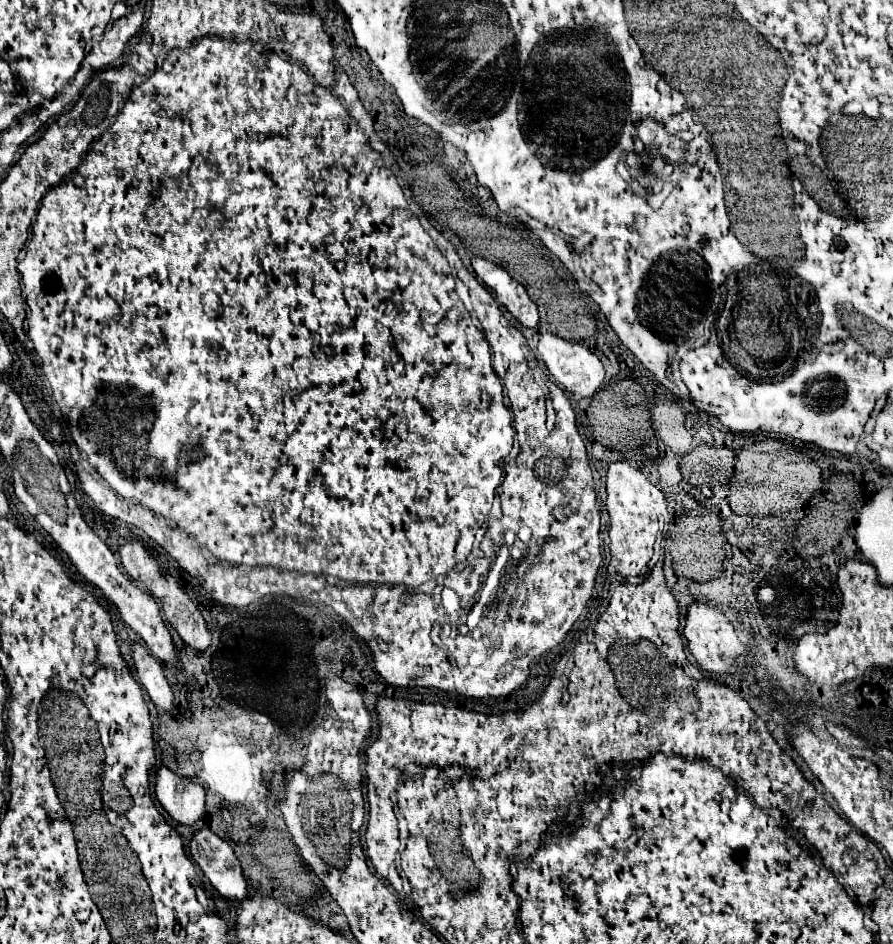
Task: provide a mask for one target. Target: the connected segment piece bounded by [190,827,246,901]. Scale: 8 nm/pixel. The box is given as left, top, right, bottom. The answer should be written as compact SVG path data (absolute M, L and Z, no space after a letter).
M208 827L196 831L190 841L190 855L222 897L230 901L240 901L246 897L242 867L232 847L214 831Z

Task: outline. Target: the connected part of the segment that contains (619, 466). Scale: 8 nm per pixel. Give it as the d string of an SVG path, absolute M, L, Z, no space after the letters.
M628 461L610 463L606 469L606 509L610 515L610 565L608 577L614 581L626 581L634 575L644 575L648 571L648 561L652 557L652 545L658 533L658 521L666 521L668 509L666 499L658 487L654 487L646 475L632 467Z

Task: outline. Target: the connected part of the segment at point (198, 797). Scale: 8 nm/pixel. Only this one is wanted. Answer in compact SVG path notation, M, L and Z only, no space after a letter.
M160 765L154 775L156 799L172 819L184 825L192 825L204 815L206 793L202 785L174 775L166 765Z

